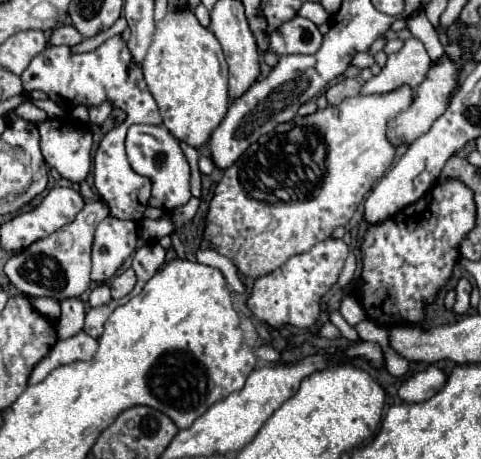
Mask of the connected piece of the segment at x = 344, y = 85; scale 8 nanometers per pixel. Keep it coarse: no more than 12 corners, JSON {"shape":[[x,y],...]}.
{"shape":[[343,79],[327,89],[329,105],[339,105],[361,91],[357,79]]}

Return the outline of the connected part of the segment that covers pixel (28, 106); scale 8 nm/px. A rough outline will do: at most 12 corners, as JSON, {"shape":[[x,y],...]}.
{"shape":[[31,101],[13,109],[19,117],[35,123],[37,129],[50,119],[43,109]]}

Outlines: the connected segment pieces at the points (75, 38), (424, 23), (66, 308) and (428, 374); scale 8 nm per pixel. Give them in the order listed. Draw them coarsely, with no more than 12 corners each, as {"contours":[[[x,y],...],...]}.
{"contours":[[[73,25],[53,29],[49,45],[73,47],[83,37]],[[423,9],[407,17],[407,29],[425,43],[431,61],[443,55],[435,27]],[[61,301],[57,337],[69,339],[84,327],[85,303]],[[431,365],[409,377],[399,397],[407,403],[431,399],[447,375]]]}

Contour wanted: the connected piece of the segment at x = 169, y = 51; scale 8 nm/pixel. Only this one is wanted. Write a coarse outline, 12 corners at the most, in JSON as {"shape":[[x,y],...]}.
{"shape":[[191,11],[143,59],[171,135],[197,149],[229,109],[217,37]]}

